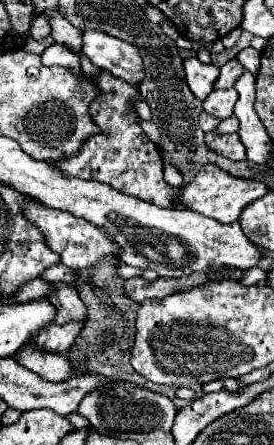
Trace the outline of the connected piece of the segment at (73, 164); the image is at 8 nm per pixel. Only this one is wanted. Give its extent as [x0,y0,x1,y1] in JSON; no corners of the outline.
[53,72,179,208]

